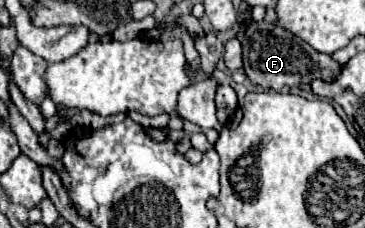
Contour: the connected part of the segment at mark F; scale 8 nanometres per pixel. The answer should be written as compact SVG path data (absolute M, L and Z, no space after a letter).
M254 21L248 25L242 47L244 47L244 71L246 71L248 79L254 85L260 85L264 89L280 91L282 87L294 87L296 77L300 83L310 83L312 79L322 79L322 81L330 83L342 71L342 65L338 65L330 55L314 51L300 37L288 33L286 29L282 29L278 25L266 23L266 21L260 21L260 23Z

